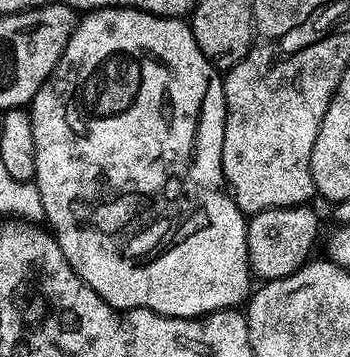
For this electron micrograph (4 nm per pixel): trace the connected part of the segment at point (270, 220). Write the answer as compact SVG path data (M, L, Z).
M313 206L268 208L252 213L247 220L247 250L252 275L261 276L262 281L290 276L314 255L313 243L316 240L317 212Z

